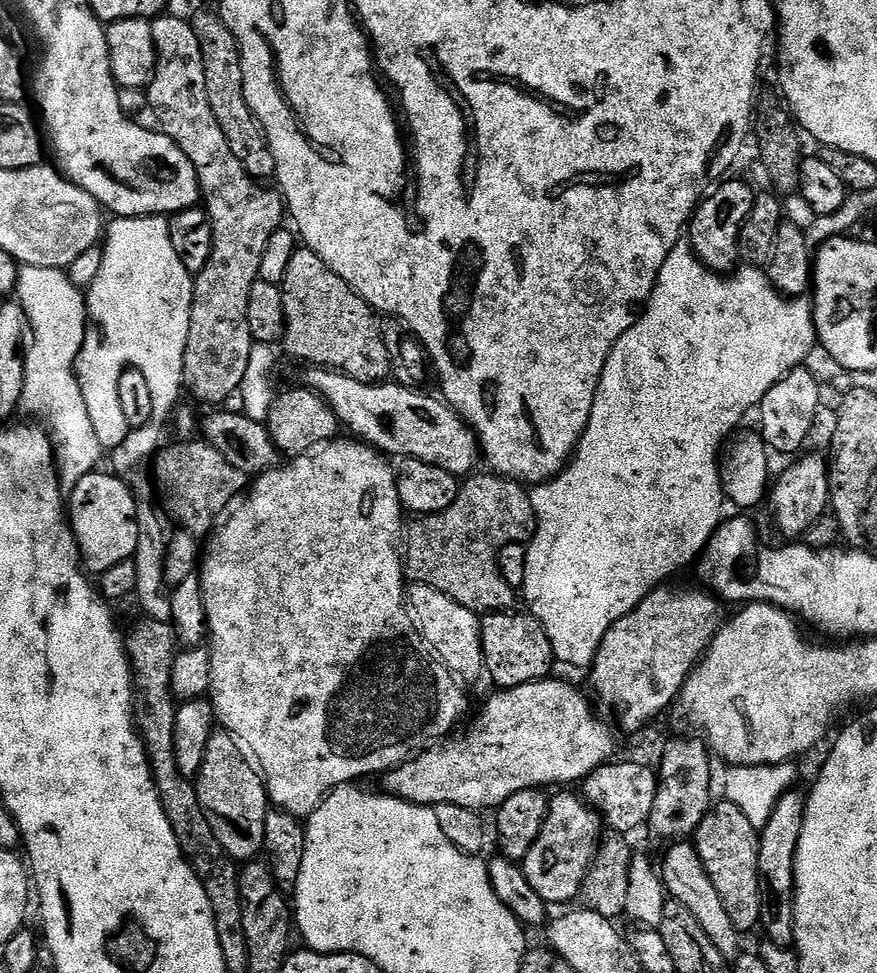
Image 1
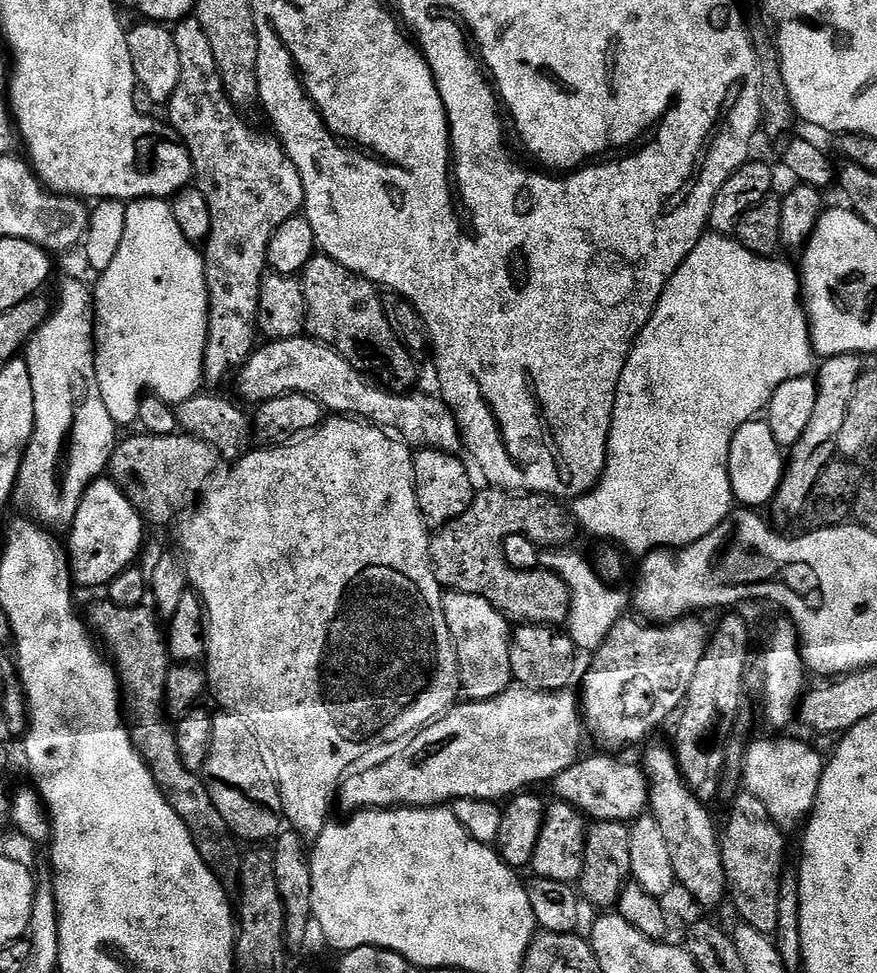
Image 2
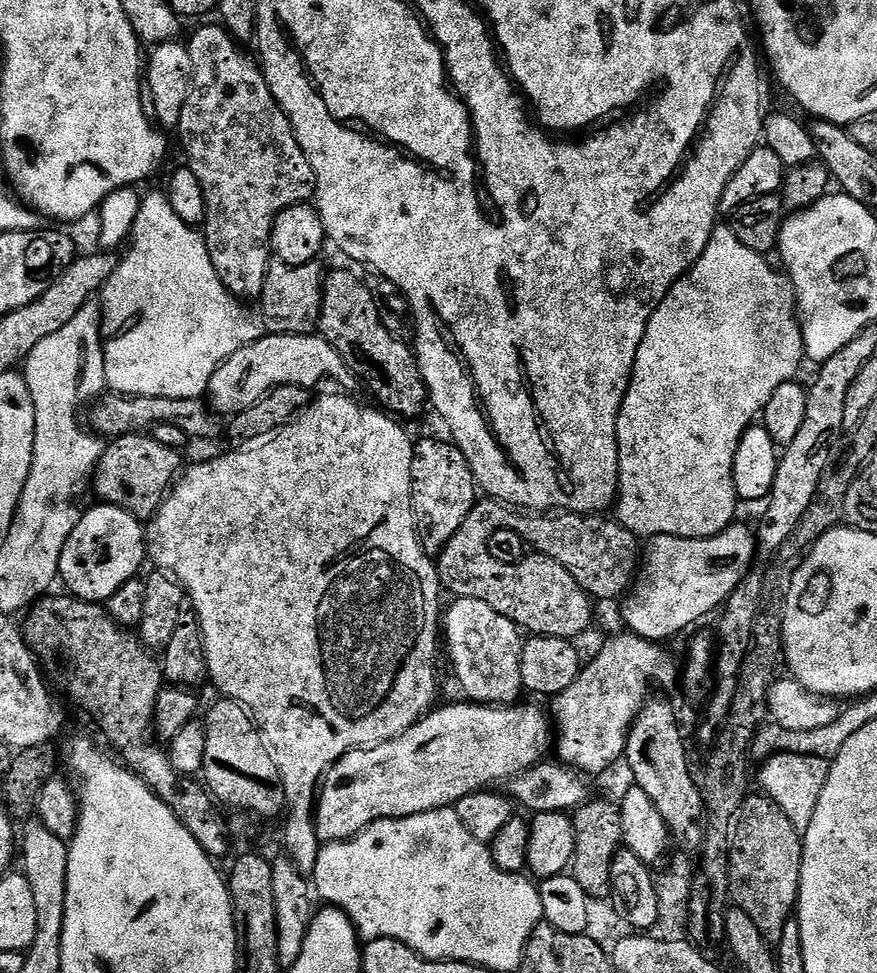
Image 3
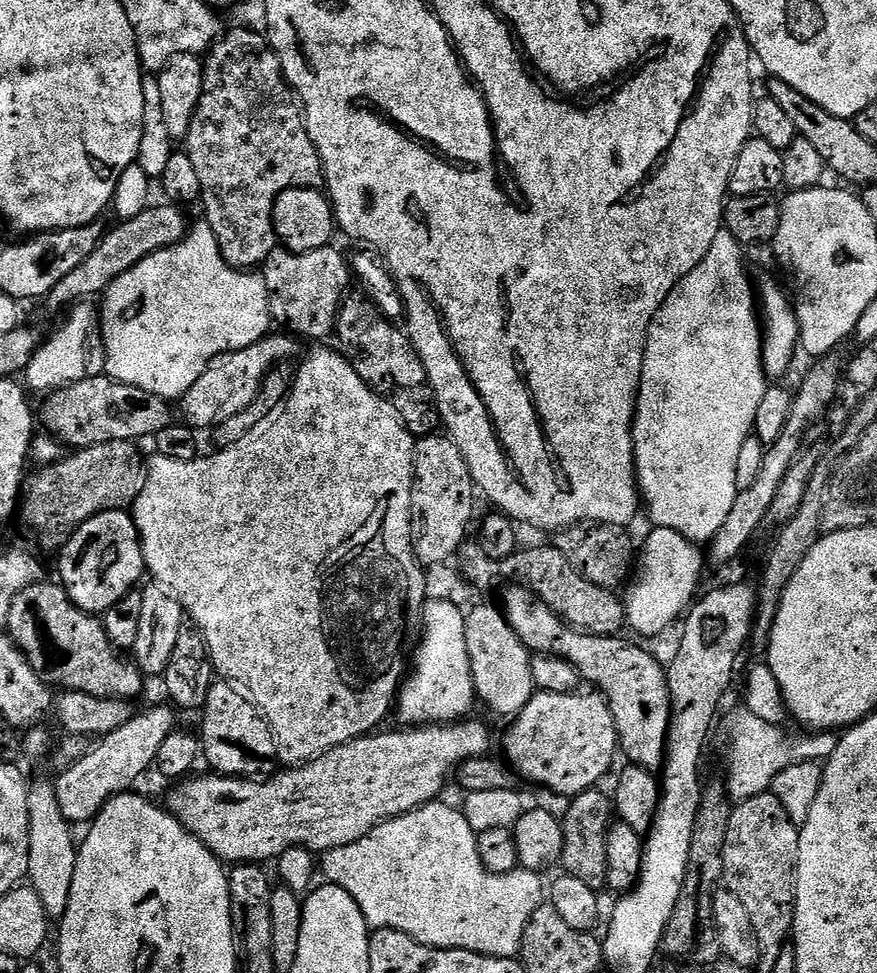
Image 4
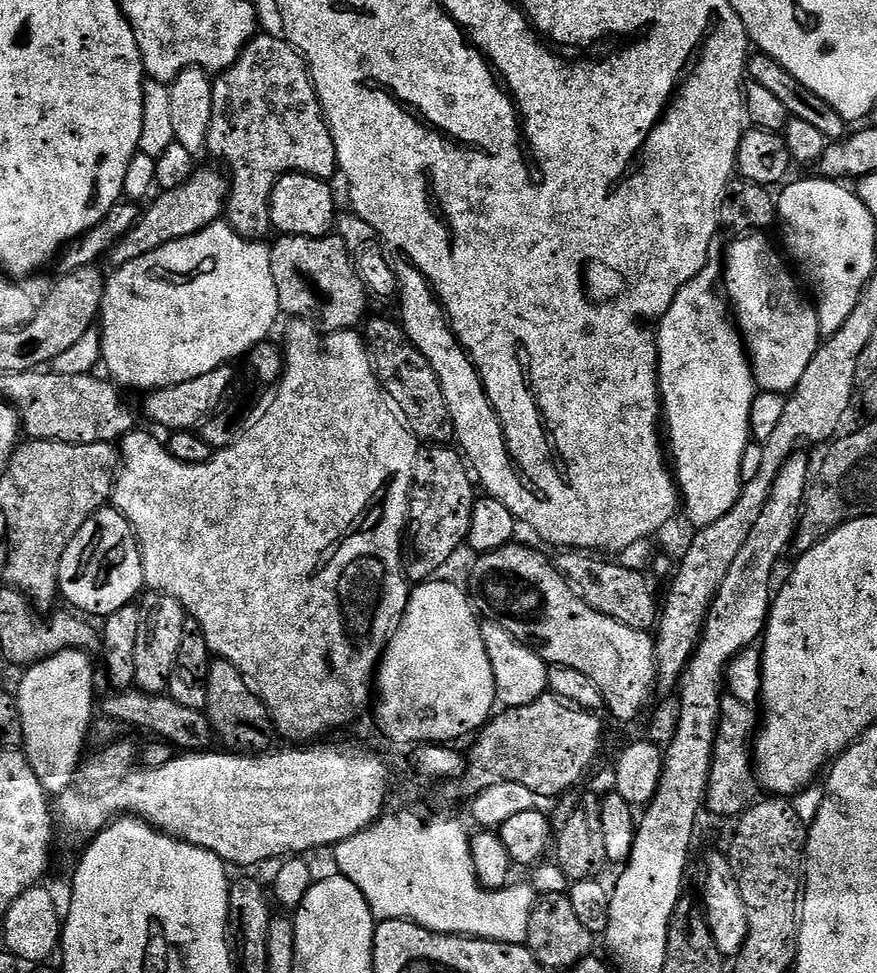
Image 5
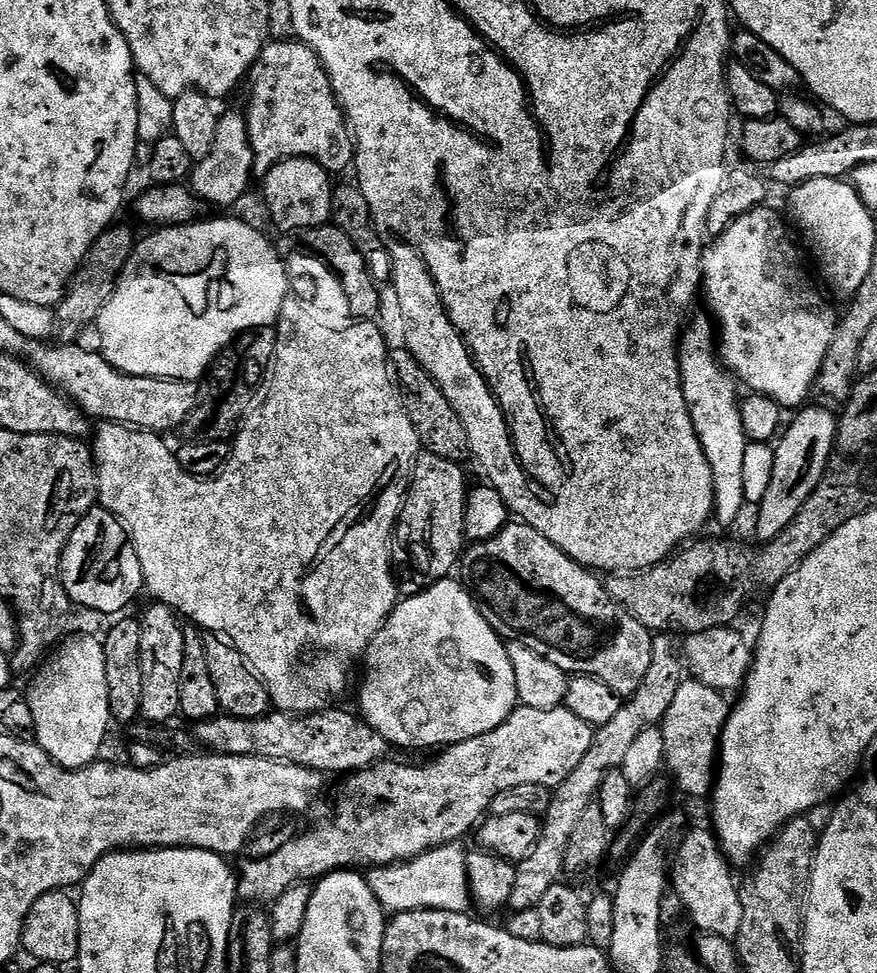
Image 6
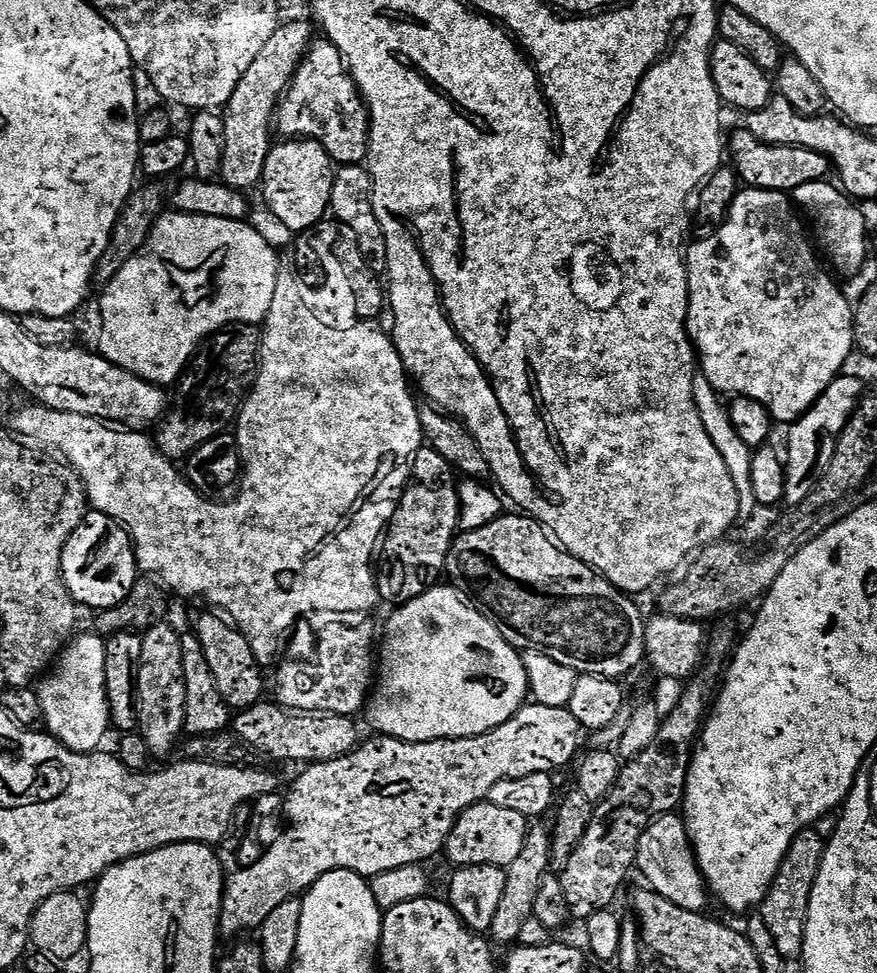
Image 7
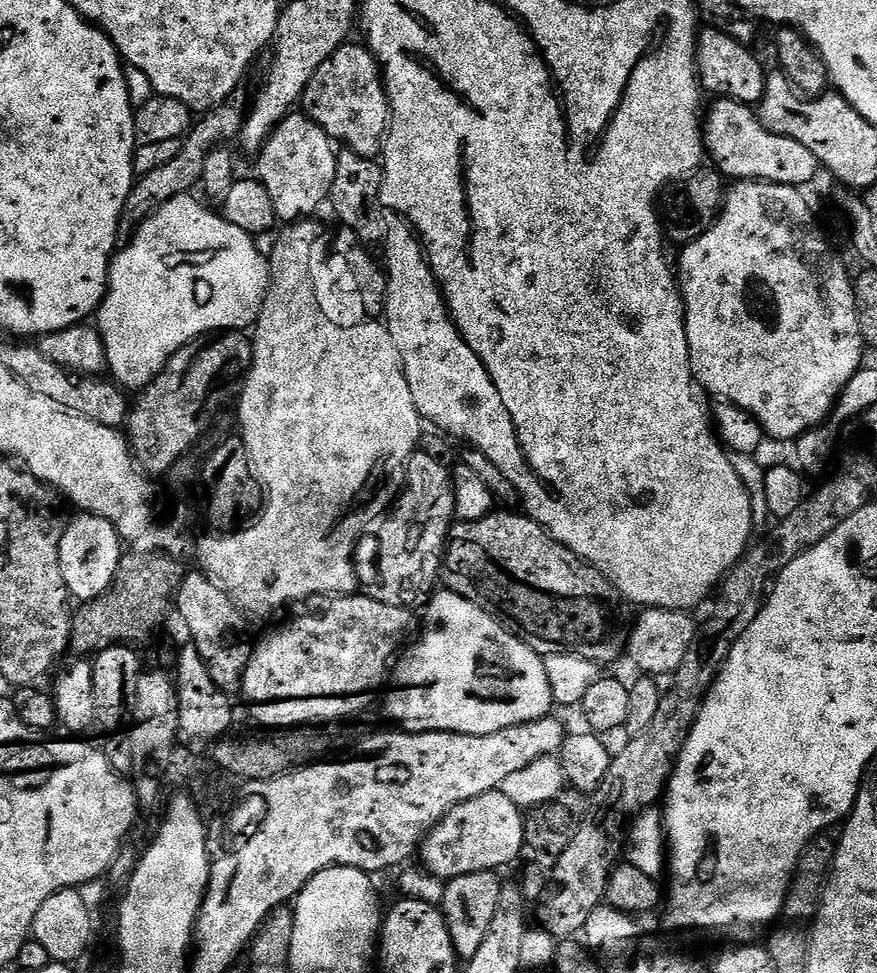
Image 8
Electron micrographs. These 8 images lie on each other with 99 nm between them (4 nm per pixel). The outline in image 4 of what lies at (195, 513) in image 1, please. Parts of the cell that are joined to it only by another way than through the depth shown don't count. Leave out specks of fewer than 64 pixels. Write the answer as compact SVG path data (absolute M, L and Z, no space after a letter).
M131 440L126 442L106 442L105 444L99 444L98 446L90 446L89 448L81 448L79 450L73 451L72 456L65 455L63 458L56 461L54 464L45 464L43 466L37 467L36 473L29 475L25 479L24 485L22 487L22 510L24 506L24 520L45 540L48 544L57 544L57 546L63 545L67 541L68 537L72 535L76 529L82 527L85 522L92 516L96 516L99 512L115 512L117 510L128 510L131 509L132 503L138 498L138 494L142 492L142 486L146 482L148 477L148 469L146 467L145 457L140 457L140 452L135 443Z

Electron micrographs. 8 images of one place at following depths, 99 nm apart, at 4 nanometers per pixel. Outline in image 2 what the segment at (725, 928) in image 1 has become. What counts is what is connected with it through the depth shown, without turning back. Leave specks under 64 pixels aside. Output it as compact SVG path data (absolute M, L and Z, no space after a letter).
M649 743L644 752L642 767L648 777L648 808L650 815L657 820L662 830L663 840L670 850L671 865L676 875L675 883L684 888L704 908L716 908L726 900L726 881L724 863L720 857L718 824L712 821L707 812L705 801L699 800L688 791L680 777L680 767L676 761L675 751L664 744Z

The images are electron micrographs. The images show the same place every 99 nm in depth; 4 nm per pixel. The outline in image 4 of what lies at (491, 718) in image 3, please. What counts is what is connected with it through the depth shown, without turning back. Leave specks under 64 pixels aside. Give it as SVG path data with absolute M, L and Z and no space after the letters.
M472 719L404 730L408 732L381 731L362 736L288 770L292 772L280 770L265 780L223 774L193 775L181 779L173 787L177 788L169 794L166 808L186 831L197 836L216 855L217 860L232 866L263 865L264 860L275 861L286 850L297 846L303 846L313 854L323 854L331 848L358 842L393 816L405 816L424 804L433 803L462 762L489 755L493 751L492 736L486 725Z

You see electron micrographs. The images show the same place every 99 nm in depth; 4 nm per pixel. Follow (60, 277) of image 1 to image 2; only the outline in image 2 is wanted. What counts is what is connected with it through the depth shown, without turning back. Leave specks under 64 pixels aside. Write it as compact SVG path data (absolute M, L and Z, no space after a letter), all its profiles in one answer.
M64 280L60 301L26 345L34 385L34 434L20 466L18 488L28 492L31 515L52 530L72 525L88 487L109 471L118 443L118 426L102 402L96 377L95 330L93 289L80 280Z

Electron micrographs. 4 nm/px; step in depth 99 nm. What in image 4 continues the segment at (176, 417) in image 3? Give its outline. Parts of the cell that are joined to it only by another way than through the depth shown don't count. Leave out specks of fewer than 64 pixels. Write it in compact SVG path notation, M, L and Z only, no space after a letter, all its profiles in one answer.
M107 374L74 382L65 388L57 388L47 397L44 409L38 416L44 419L43 431L69 449L79 450L106 442L141 442L155 438L174 423L174 408L161 396L152 396L138 386L130 386L112 379Z

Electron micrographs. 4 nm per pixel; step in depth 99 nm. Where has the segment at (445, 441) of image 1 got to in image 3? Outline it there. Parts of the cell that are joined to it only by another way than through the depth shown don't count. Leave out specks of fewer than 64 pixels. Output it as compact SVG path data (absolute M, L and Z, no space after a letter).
M262 334L254 342L234 350L214 370L208 383L206 403L217 416L231 418L250 410L270 390L278 386L298 386L315 390L323 380L331 376L345 375L344 359L323 336L277 336Z

